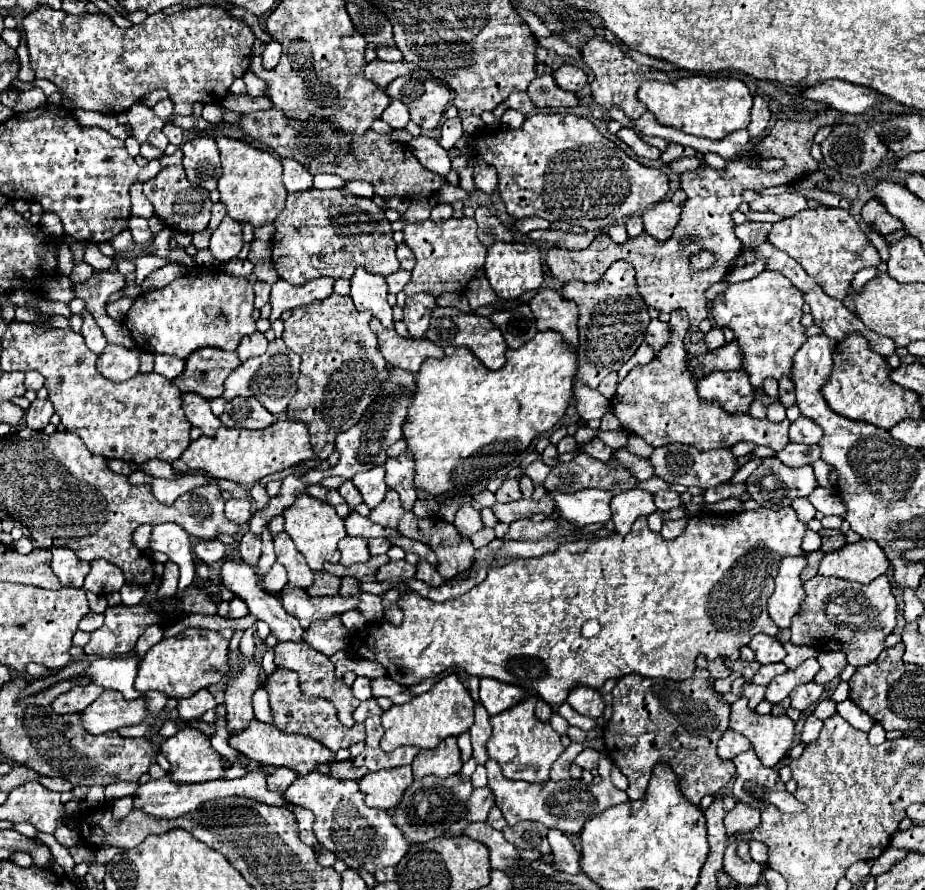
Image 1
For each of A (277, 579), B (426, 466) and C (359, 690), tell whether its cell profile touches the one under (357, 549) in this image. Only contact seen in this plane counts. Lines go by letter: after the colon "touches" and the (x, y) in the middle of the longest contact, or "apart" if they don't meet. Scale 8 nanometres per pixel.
A: apart
B: apart
C: apart

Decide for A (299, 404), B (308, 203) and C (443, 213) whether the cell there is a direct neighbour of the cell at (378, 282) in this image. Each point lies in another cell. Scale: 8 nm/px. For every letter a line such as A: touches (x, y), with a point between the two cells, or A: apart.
A: touches (358, 309)
B: touches (366, 269)
C: apart

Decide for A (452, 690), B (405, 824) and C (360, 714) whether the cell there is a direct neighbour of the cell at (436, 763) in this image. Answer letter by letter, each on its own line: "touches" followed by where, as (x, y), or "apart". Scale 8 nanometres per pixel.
A: touches (439, 743)
B: touches (436, 775)
C: apart

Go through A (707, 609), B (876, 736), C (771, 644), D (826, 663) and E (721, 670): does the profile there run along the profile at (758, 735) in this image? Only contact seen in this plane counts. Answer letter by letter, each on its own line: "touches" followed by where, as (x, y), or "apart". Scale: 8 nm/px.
A: apart
B: apart
C: apart
D: apart
E: apart

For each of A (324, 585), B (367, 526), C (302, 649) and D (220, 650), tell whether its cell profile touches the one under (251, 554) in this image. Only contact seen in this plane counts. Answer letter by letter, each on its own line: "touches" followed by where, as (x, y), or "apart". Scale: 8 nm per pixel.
A: apart
B: apart
C: apart
D: apart

